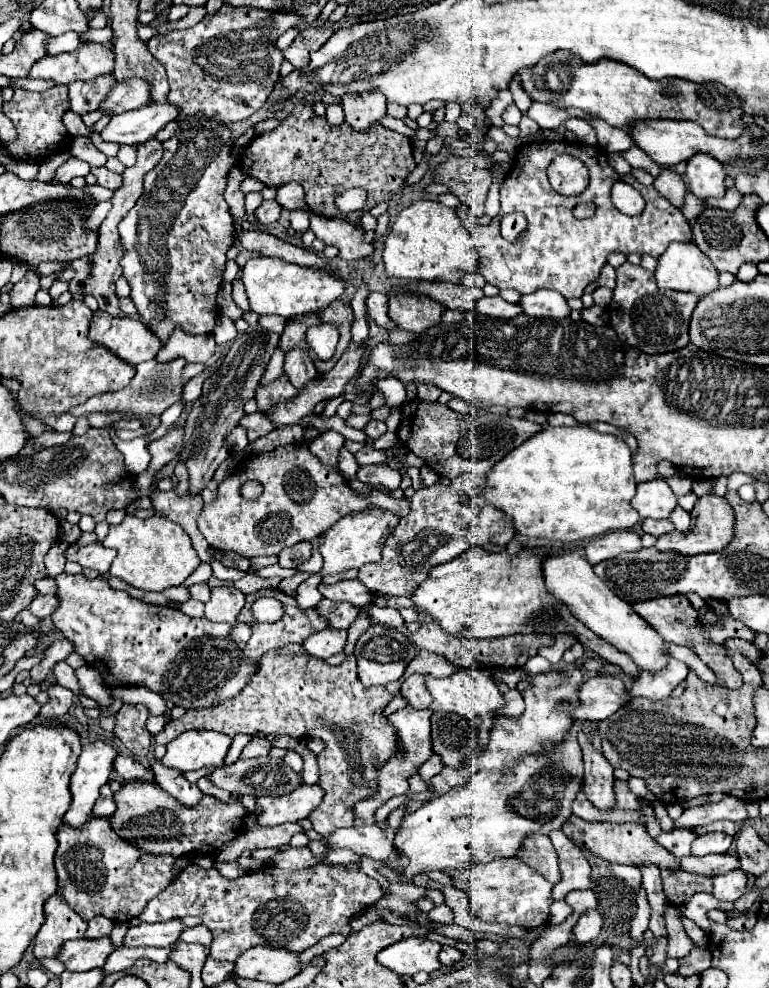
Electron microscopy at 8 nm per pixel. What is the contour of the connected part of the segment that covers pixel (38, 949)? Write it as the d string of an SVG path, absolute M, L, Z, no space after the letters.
M54 894L44 904L46 922L36 934L34 940L34 956L42 958L56 958L62 942L84 938L88 924L64 902L62 896Z

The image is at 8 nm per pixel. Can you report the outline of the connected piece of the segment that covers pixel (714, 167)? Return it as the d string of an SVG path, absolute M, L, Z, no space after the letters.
M694 154L688 160L686 176L692 194L696 194L698 198L722 198L726 192L724 180L728 174L722 162L710 158L708 154Z

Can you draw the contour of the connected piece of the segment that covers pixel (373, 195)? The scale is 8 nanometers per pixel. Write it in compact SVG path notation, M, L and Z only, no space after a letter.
M300 104L276 130L254 138L246 146L246 156L238 160L238 166L266 186L278 188L288 182L300 182L304 186L304 202L312 212L360 224L364 210L344 216L334 204L336 196L348 188L364 188L368 192L370 210L378 202L388 202L400 192L404 180L416 168L416 162L412 142L402 134L388 130L378 122L366 132L358 132L346 122L330 126L326 116L314 114L312 104Z

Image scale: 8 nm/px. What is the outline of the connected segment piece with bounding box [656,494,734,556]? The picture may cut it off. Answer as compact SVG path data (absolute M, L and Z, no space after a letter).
M702 496L698 498L694 510L692 510L692 524L690 530L686 532L670 532L666 536L660 536L656 542L658 550L676 550L678 554L684 556L694 556L694 554L704 554L704 552L718 552L724 550L734 538L734 510L726 502L726 498L720 496Z

